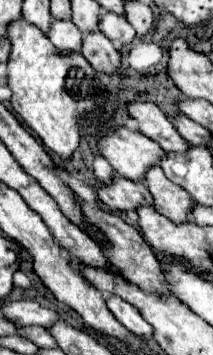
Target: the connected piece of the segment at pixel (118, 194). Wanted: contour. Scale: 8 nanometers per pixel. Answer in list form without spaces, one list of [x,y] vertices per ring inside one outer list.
[[[114,176],[110,184],[100,186],[98,198],[110,210],[136,210],[140,204],[152,206],[152,196],[144,182],[132,182],[122,176]]]

